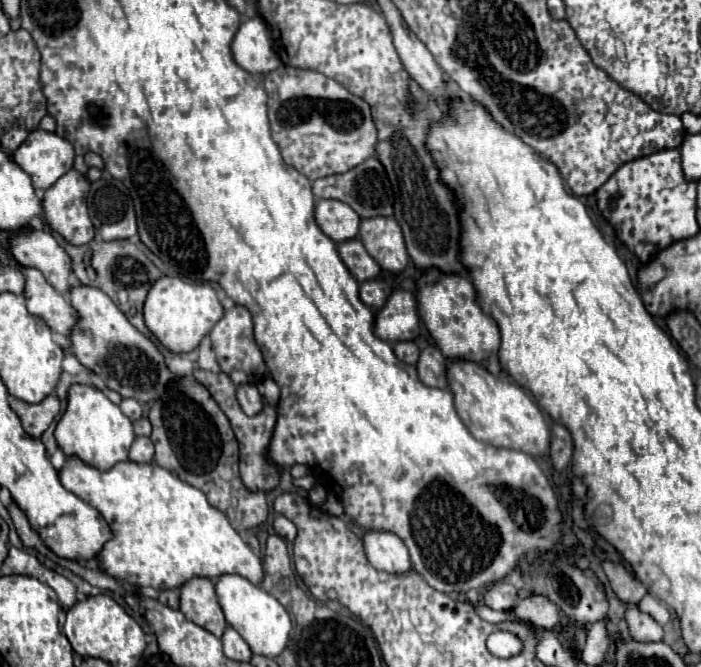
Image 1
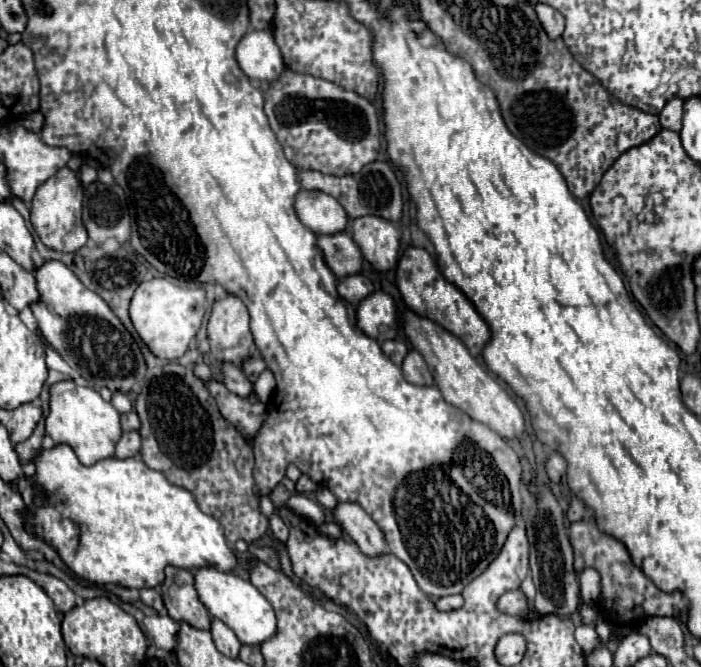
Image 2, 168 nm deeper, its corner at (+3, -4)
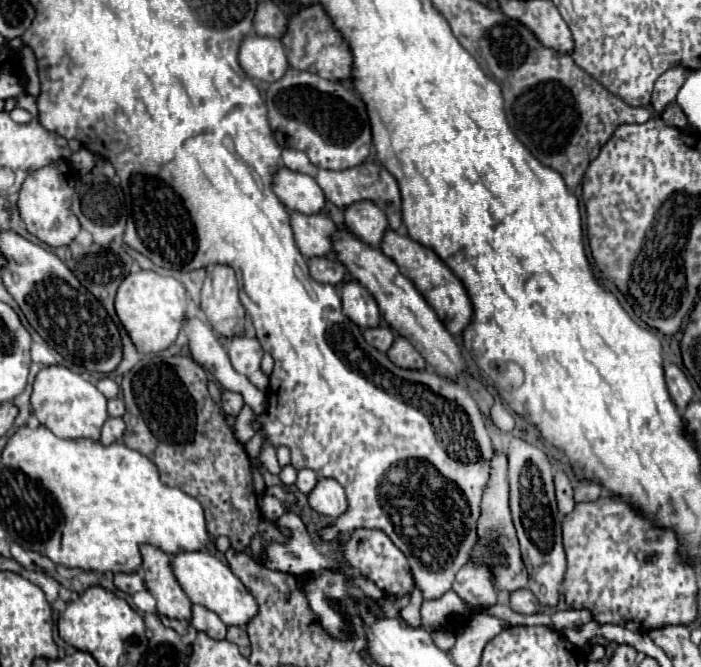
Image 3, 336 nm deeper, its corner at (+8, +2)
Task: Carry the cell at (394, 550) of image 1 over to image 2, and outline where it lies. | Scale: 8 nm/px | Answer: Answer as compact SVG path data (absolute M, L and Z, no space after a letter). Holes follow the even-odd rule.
M339 502L335 508L335 516L343 526L343 530L353 538L353 542L365 556L379 558L387 554L385 534L359 504Z

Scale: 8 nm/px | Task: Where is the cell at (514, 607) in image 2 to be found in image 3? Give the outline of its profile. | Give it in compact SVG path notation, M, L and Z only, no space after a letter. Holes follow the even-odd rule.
M516 590L510 594L510 608L520 612L520 614L536 614L540 610L540 604L536 600L536 596L530 590Z

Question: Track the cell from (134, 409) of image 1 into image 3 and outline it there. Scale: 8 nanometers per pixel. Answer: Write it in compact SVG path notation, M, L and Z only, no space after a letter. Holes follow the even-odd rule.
M102 378L102 380L98 380L98 384L96 384L96 388L106 396L106 398L116 398L118 396L118 384L112 380L112 378Z

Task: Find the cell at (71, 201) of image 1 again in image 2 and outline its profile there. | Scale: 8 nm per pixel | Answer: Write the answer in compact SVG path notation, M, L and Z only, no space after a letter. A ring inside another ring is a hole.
M61 168L37 190L31 206L31 224L47 248L59 252L77 252L87 242L87 230L82 220L83 188L77 174L69 168Z

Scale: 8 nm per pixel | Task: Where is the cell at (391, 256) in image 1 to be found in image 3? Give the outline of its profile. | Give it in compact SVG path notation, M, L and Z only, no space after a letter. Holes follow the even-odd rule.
M370 200L354 202L346 208L346 226L364 242L378 248L382 234L388 228L386 214Z

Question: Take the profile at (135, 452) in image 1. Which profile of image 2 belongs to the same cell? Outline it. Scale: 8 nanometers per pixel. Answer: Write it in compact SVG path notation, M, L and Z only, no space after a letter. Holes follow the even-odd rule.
M123 432L121 440L115 446L115 456L117 458L133 458L141 450L141 436L139 432Z

